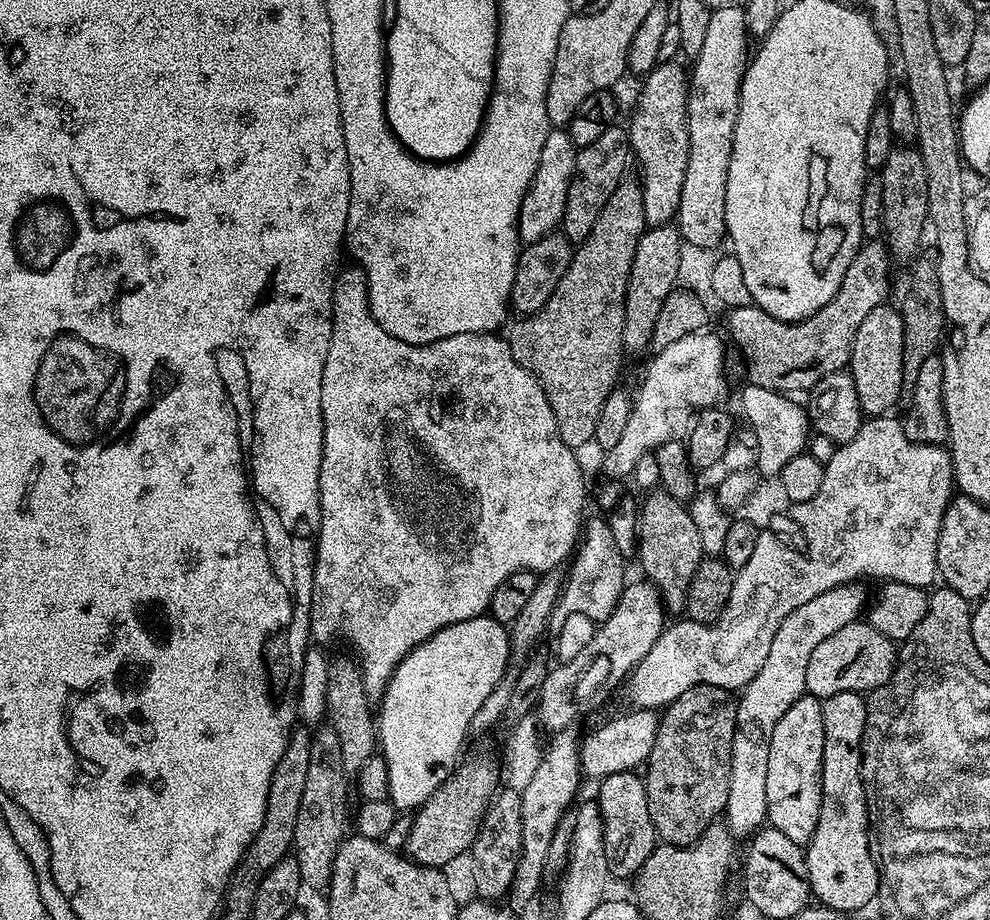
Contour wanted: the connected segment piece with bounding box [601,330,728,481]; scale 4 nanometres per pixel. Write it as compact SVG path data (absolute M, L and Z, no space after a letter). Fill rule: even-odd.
M701 330L678 338L673 344L659 349L650 362L634 396L632 413L617 445L607 449L601 473L607 479L623 481L631 477L637 462L644 455L676 440L682 440L688 426L686 410L704 411L721 405L728 392L726 380L725 341Z

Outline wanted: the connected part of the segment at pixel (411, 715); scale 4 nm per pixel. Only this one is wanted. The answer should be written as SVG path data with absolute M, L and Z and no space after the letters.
M485 614L466 622L454 622L438 630L429 640L408 652L404 661L394 670L388 680L388 688L379 701L378 748L388 771L388 799L397 810L419 808L452 775L452 769L461 755L460 747L464 739L470 736L470 720L477 713L478 706L494 690L494 686L503 679L504 673L509 671L508 656L509 629L493 620L491 615Z

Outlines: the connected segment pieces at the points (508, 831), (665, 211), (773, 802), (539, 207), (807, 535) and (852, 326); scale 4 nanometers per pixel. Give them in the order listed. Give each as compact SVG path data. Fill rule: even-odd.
M507 786L501 787L492 797L486 814L480 823L476 841L472 843L472 884L480 898L500 898L509 895L516 867L520 861L522 846L522 798L520 793Z
M661 62L643 77L640 97L632 112L632 121L626 124L631 155L640 163L638 179L642 186L642 210L644 222L648 226L664 226L675 221L678 202L682 194L682 182L686 179L686 158L690 154L690 134L688 133L688 81L690 72L680 62Z
M800 696L774 726L774 738L770 738L770 766L766 766L767 823L782 830L790 842L807 846L814 838L818 826L818 814L822 810L822 758L824 757L824 727L822 726L823 703L815 696Z
M549 131L546 142L542 145L542 158L538 158L538 170L522 198L518 230L524 244L538 242L538 238L549 236L563 225L566 198L570 190L570 182L576 165L578 149L567 131Z
M885 414L865 419L863 426L858 430L858 434L850 442L839 445L833 458L830 458L830 462L824 465L821 489L814 494L814 498L810 502L789 505L786 513L799 526L805 539L804 556L816 560L816 568L820 568L820 572L816 572L816 584L820 584L820 588L824 588L824 576L828 576L828 584L837 588L840 584L855 581L858 574L876 576L878 580L894 580L898 581L899 584L928 588L935 583L938 576L939 568L936 560L938 534L941 530L942 518L945 516L945 510L948 509L948 504L953 498L955 488L951 453L941 445L910 441L906 438L903 423L897 417L894 419L894 416Z
M870 240L863 243L851 259L850 266L846 268L845 277L842 278L842 284L838 288L838 293L826 304L822 310L818 310L808 319L797 320L779 320L766 310L755 306L748 308L736 308L728 316L728 334L727 339L736 343L738 351L744 355L744 360L748 363L748 384L757 384L763 388L772 388L776 392L785 394L797 394L811 391L812 387L821 381L826 374L843 371L850 363L854 337L858 334L858 329L862 326L863 319L870 314L871 310L887 301L888 288L890 286L890 257L888 255L887 245L880 240Z

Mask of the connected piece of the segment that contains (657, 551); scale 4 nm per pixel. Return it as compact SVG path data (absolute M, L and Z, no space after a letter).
M652 490L647 493L648 496L645 500L642 500L642 503L638 508L638 557L640 556L640 568L645 572L643 574L646 577L646 580L653 585L660 592L660 597L663 600L663 605L665 609L669 613L672 612L680 612L683 613L685 611L686 605L688 603L688 587L690 586L690 582L694 578L694 570L698 568L701 560L705 559L705 553L702 546L702 541L698 536L697 527L694 526L694 521L691 517L689 509L685 507L684 504L680 505L678 501L675 500L674 497L668 493L668 490L662 490L666 492L660 492L661 490Z

